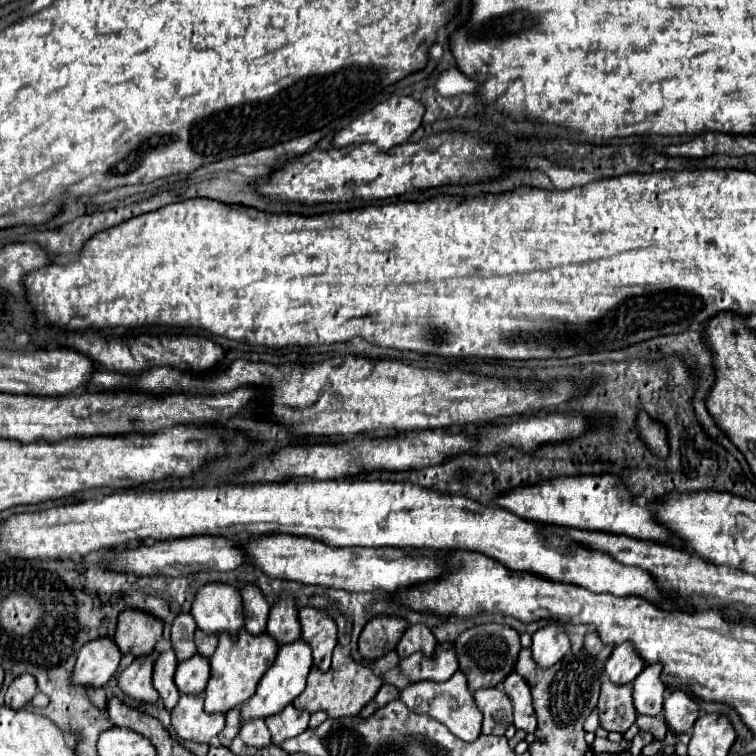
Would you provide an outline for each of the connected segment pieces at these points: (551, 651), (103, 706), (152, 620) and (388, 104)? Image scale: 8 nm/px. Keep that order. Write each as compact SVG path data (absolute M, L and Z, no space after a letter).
M557 623L545 625L533 635L533 645L531 645L533 661L539 667L547 669L547 667L559 663L567 655L569 647L571 647L571 643L561 625L557 625Z
M87 687L87 695L95 707L99 707L103 713L107 711L109 697L107 697L107 691L103 687Z
M127 609L119 615L117 633L113 639L123 655L131 653L137 659L153 653L155 643L161 639L161 633L163 623L157 617Z
M393 95L385 103L375 105L375 109L359 115L347 127L337 131L331 141L331 147L347 147L353 143L373 143L379 151L389 151L391 147L405 143L411 137L411 133L415 133L419 129L423 113L425 113L425 107L419 101L415 101L411 97Z

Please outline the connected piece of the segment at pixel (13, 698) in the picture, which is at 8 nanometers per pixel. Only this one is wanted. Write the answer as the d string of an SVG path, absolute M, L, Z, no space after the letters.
M21 675L9 685L7 695L5 695L5 703L11 709L23 709L33 699L35 693L37 693L35 677L33 675Z

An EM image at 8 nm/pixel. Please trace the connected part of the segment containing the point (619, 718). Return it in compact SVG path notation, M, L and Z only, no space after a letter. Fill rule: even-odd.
M605 681L601 685L601 697L597 707L599 723L607 731L625 733L635 723L637 711L631 699L631 685L613 685L611 681Z

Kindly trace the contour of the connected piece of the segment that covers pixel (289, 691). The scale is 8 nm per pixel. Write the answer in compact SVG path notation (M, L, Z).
M301 639L291 643L291 645L281 645L275 663L269 667L269 671L259 681L255 695L249 697L249 701L245 701L241 705L241 723L251 721L255 717L267 719L275 713L281 713L289 703L293 703L293 699L299 697L305 689L305 679L307 679L307 673L311 669L311 663L313 663L311 661L311 649Z

